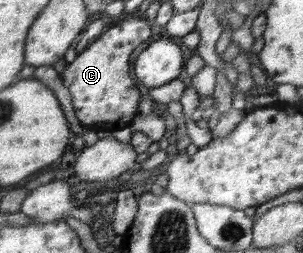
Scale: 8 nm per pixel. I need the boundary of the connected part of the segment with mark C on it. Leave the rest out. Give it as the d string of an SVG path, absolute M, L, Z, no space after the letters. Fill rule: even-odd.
M129 16L112 24L108 31L92 40L72 63L67 63L61 79L72 95L72 108L83 127L112 133L130 126L130 120L139 111L140 102L140 92L130 76L130 54L150 42L150 36L152 32L146 18Z

